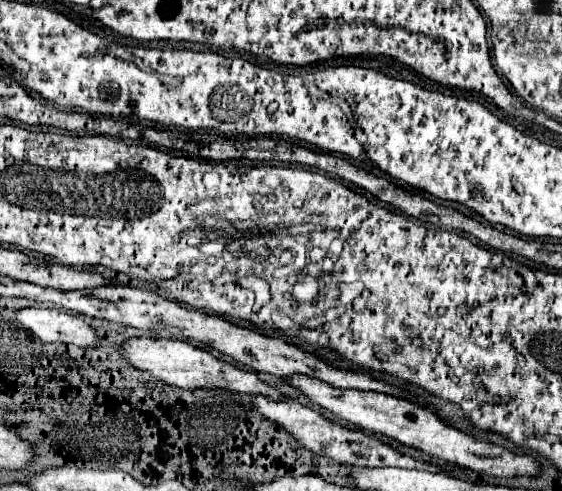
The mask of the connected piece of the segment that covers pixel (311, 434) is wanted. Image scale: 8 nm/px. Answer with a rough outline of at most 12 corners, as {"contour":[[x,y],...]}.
{"contour":[[251,397],[317,455],[359,467],[439,471],[297,401]]}

